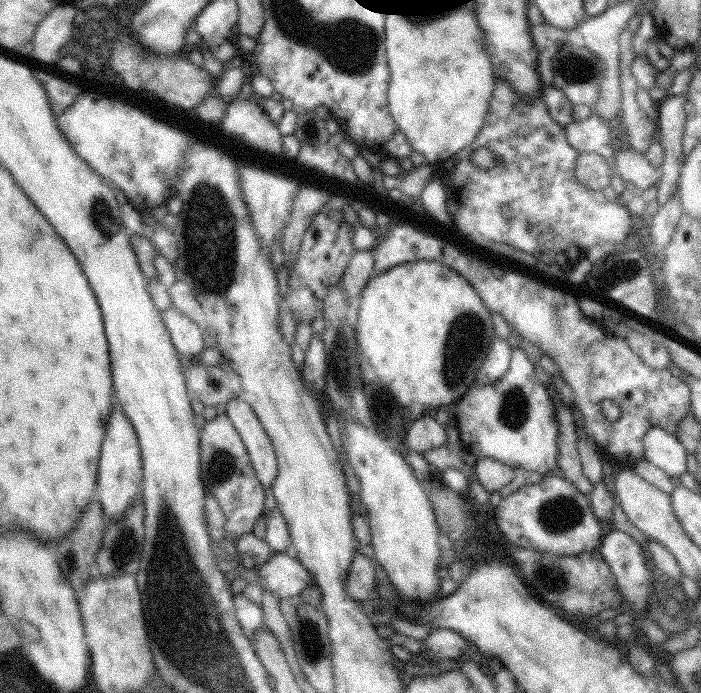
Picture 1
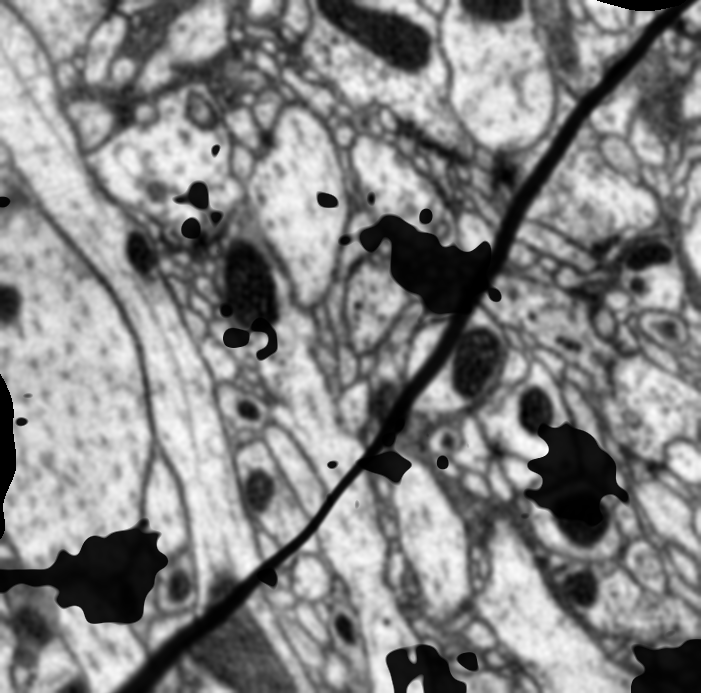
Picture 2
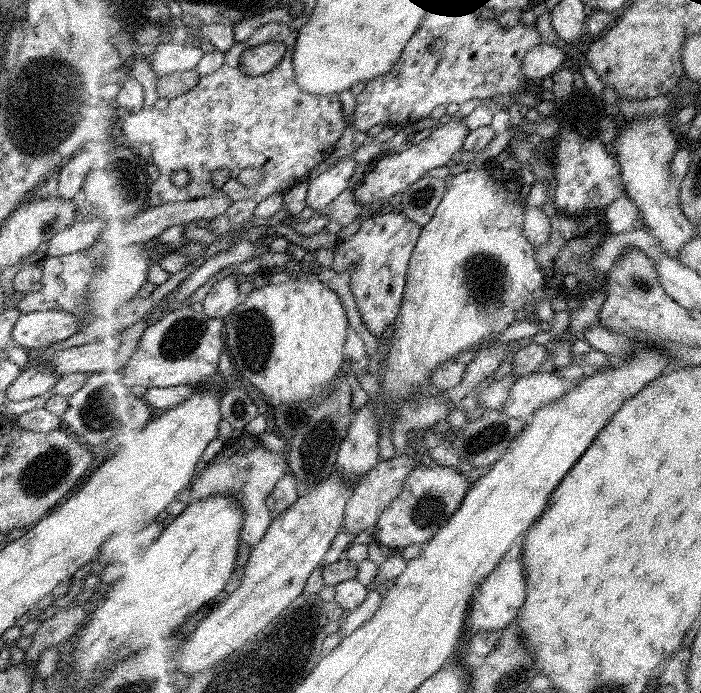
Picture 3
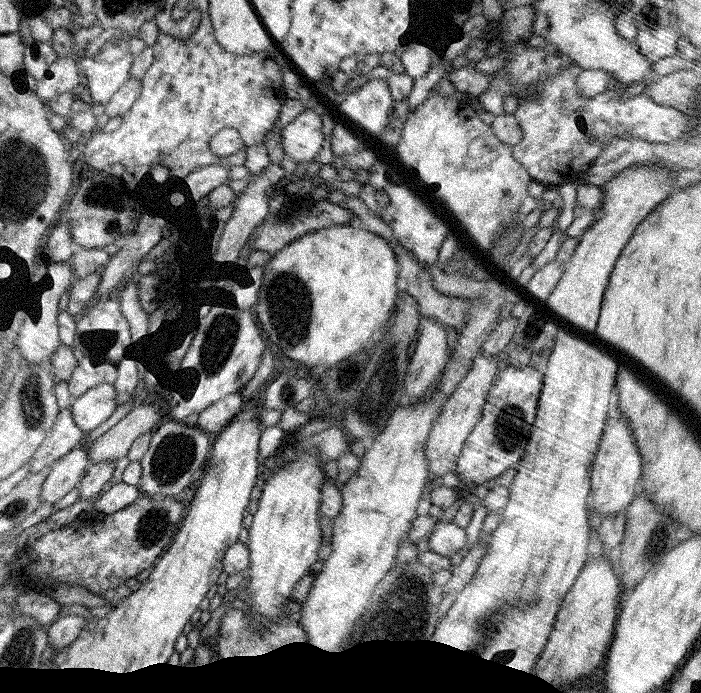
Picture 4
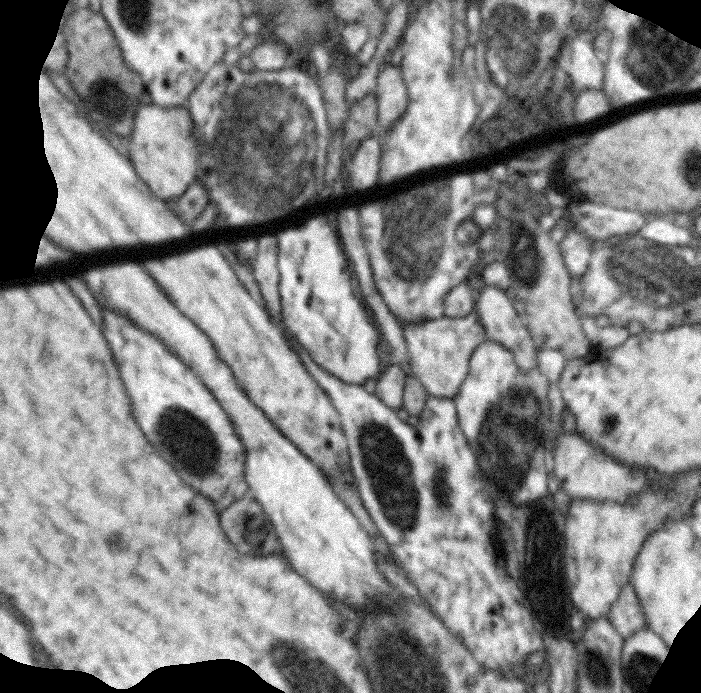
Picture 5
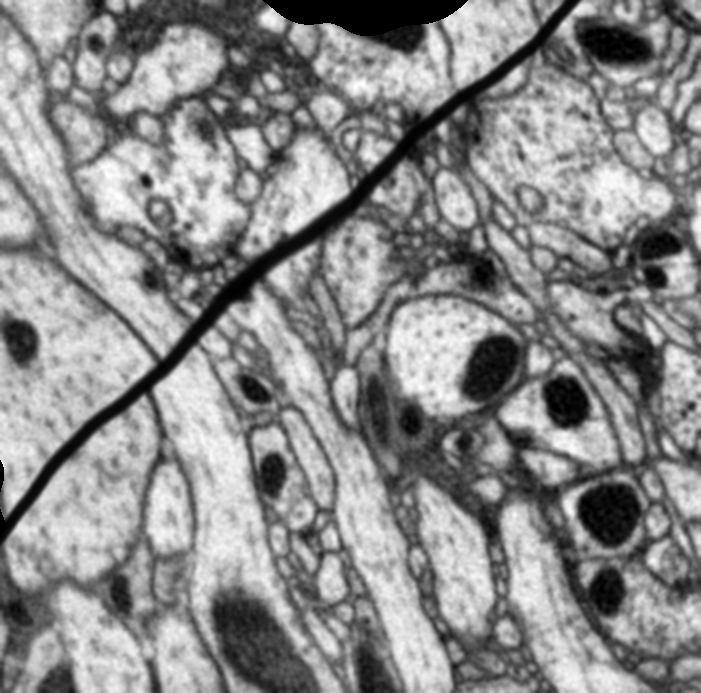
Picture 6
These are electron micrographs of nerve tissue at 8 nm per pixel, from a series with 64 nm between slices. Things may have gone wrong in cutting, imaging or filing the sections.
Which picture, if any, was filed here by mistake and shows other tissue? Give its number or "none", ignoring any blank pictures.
5

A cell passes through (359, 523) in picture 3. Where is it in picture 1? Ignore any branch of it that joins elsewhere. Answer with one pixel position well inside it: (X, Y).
(240, 413)

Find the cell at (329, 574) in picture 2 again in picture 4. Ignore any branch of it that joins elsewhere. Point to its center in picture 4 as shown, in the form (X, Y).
(448, 538)

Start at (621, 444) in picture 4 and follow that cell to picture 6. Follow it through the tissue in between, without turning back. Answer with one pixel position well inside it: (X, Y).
(169, 524)

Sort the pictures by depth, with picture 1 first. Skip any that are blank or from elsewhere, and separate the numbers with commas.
1, 2, 6, 4, 3

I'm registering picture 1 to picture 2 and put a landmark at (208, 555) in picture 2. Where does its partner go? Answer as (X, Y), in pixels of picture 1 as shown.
(159, 527)

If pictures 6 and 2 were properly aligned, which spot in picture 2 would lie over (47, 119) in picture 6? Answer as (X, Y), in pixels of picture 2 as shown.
(54, 118)

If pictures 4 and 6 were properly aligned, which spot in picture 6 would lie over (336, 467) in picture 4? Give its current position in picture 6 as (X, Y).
(413, 517)

